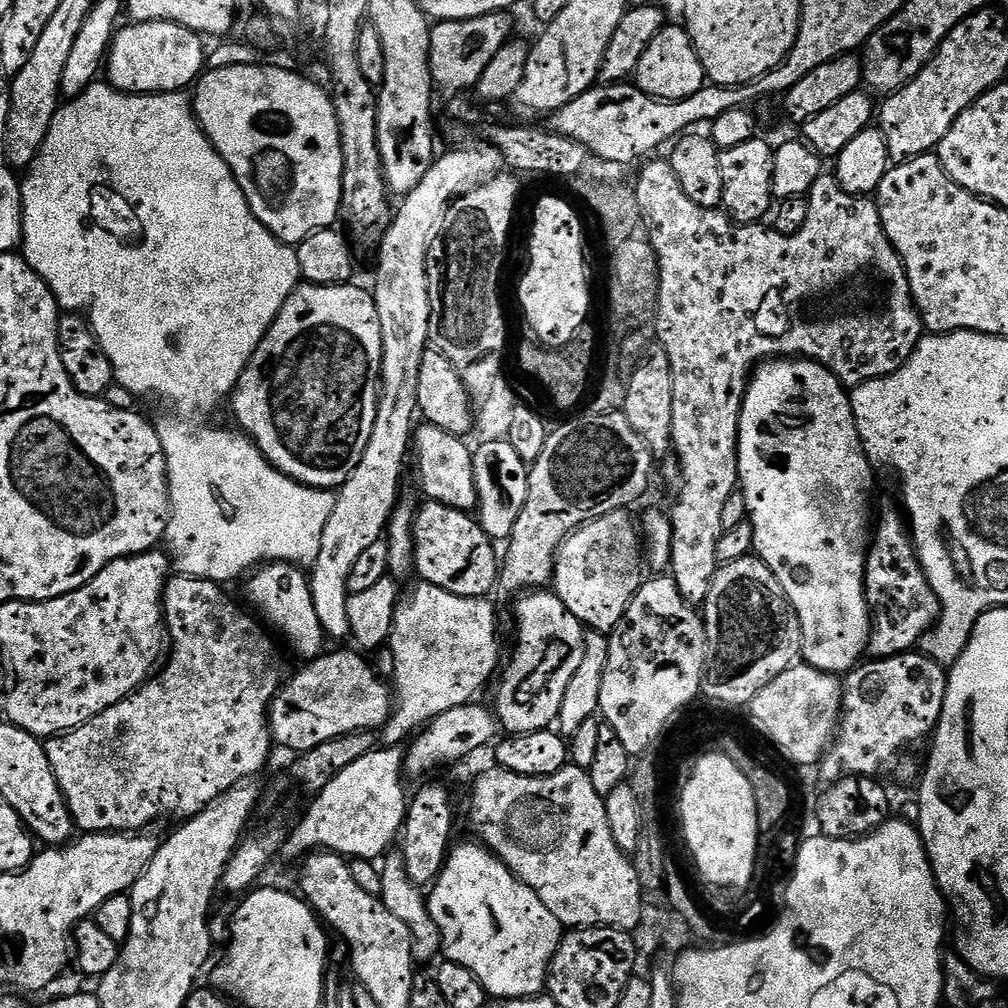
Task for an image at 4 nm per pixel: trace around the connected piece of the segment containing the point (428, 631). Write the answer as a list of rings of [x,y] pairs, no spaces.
[[[419,581],[410,600],[401,601],[395,610],[395,620],[389,636],[394,678],[392,688],[396,705],[393,716],[380,730],[378,740],[383,747],[401,747],[414,733],[423,729],[433,718],[455,706],[471,703],[491,678],[498,664],[496,642],[496,612],[489,599],[452,595],[432,583]]]

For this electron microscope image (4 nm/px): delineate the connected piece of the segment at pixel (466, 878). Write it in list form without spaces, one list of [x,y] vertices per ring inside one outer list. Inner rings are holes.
[[[475,839],[451,849],[447,863],[427,893],[428,909],[438,922],[442,956],[449,964],[466,966],[482,982],[489,997],[496,1000],[525,1000],[545,991],[552,960],[566,932],[558,918],[544,905],[530,886],[523,884],[503,862]]]

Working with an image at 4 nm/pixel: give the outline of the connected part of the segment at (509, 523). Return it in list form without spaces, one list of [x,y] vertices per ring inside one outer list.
[[[507,439],[480,445],[478,452],[472,454],[472,461],[474,462],[474,482],[480,495],[478,505],[480,525],[483,526],[484,533],[492,537],[493,541],[507,541],[526,506],[529,461],[520,458]]]

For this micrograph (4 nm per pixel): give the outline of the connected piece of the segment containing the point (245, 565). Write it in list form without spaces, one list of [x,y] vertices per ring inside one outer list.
[[[97,82],[60,107],[50,126],[50,134],[46,134],[46,142],[42,142],[40,153],[36,155],[32,167],[27,169],[25,176],[28,177],[23,177],[20,186],[24,203],[22,255],[29,266],[48,283],[48,289],[56,295],[56,302],[61,309],[72,314],[86,313],[102,350],[106,350],[110,358],[115,383],[136,398],[157,396],[176,411],[180,420],[172,420],[165,428],[159,429],[168,467],[168,489],[172,495],[172,517],[168,520],[166,533],[167,551],[179,575],[225,582],[224,580],[236,580],[243,572],[251,573],[257,566],[269,562],[287,562],[297,566],[310,566],[315,562],[318,550],[322,550],[322,530],[326,530],[326,522],[330,522],[330,514],[334,514],[336,492],[327,488],[312,488],[309,484],[300,484],[297,480],[282,475],[255,446],[224,448],[219,430],[196,420],[196,416],[214,411],[223,400],[225,403],[226,398],[231,397],[254,350],[258,350],[264,341],[264,335],[278,318],[286,298],[290,298],[290,294],[301,283],[302,277],[295,247],[283,244],[269,228],[262,226],[230,166],[200,129],[193,101],[189,97],[187,100],[184,95],[183,91],[129,94],[117,92],[107,82]]]

